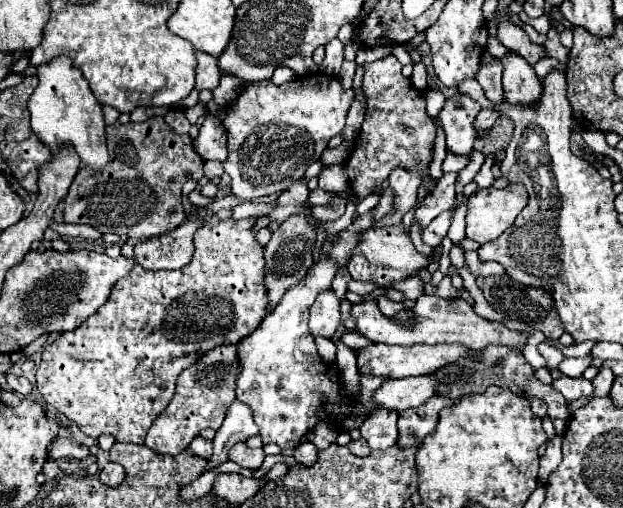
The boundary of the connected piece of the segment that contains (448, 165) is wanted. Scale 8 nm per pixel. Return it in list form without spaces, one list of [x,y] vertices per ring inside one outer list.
[[[448,152],[448,154],[446,154],[446,160],[444,160],[444,164],[442,164],[442,170],[444,170],[444,172],[460,172],[462,168],[468,166],[468,162],[470,162],[468,156],[458,156],[458,154]]]

